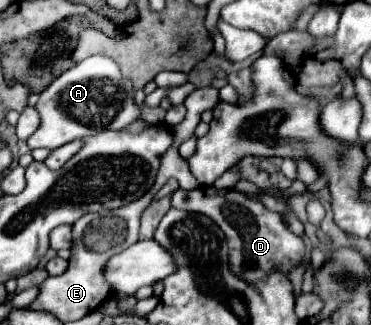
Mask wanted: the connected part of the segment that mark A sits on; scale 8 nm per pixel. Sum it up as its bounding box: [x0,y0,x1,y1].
[27,56,141,150]

